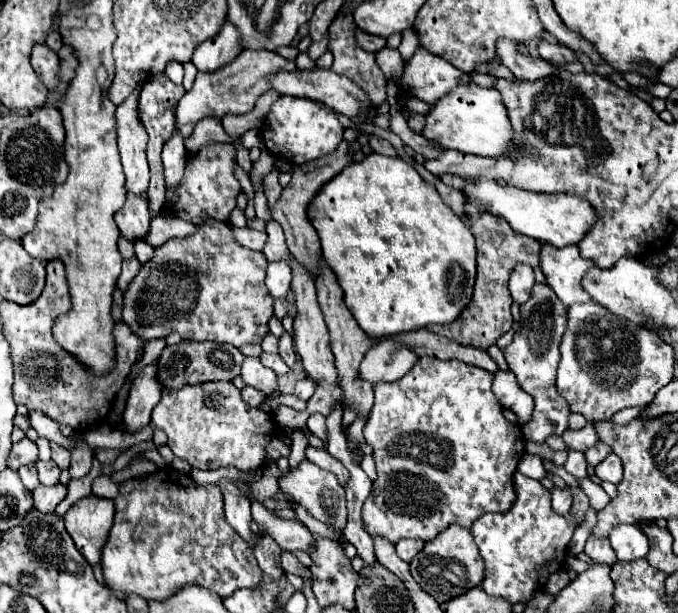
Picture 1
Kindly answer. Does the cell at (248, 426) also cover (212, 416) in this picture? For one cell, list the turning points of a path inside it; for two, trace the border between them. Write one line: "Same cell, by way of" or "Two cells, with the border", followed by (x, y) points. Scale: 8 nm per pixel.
Same cell, by way of (230, 420)

